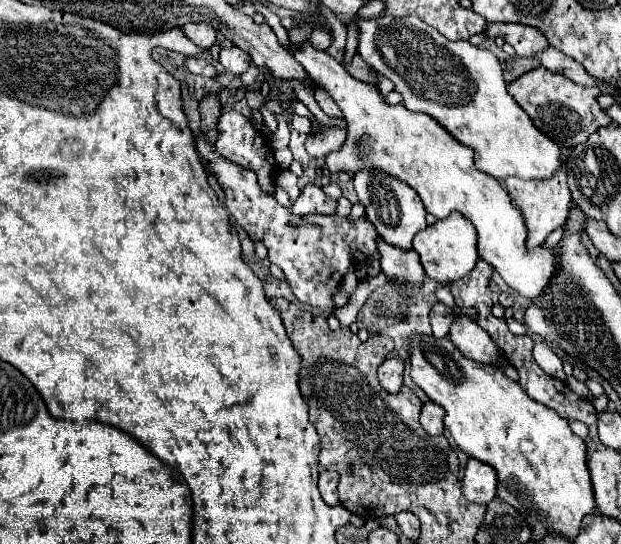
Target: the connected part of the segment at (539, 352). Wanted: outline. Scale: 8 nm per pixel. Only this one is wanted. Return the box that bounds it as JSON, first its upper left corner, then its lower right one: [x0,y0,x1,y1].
[533,343,565,381]

